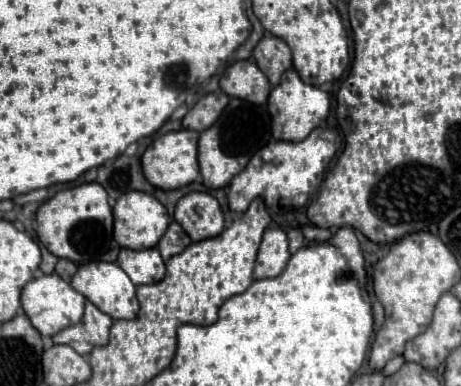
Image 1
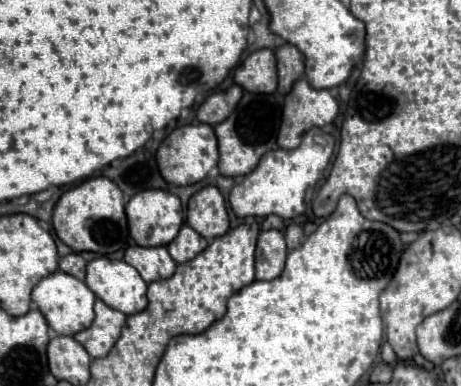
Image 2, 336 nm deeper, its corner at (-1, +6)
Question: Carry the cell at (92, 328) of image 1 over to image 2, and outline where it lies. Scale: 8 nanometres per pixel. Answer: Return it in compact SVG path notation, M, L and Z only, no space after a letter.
M100 299L96 301L94 311L96 311L94 323L88 329L76 333L74 339L90 353L92 359L98 359L98 357L106 357L108 351L118 341L120 329L122 329L122 325L126 321L126 315L112 309L112 307L108 307Z

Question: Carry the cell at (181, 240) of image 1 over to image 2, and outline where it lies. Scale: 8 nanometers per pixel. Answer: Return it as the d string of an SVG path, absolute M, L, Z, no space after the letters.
M184 225L180 229L178 237L168 245L168 251L176 263L186 263L186 261L194 259L200 251L204 251L206 245L208 245L208 241L202 235L198 235L194 229L190 229L190 225Z

